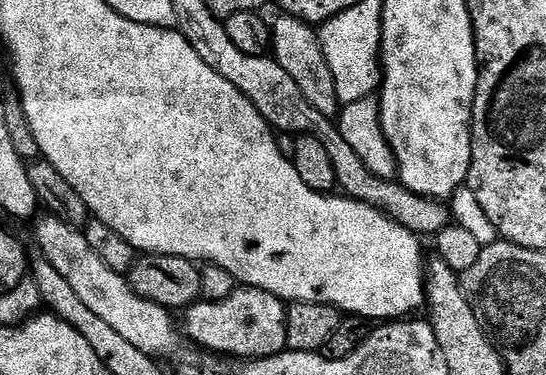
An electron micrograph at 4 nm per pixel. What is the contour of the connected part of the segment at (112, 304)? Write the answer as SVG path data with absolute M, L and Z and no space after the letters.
M51 215L42 217L35 222L35 225L37 224L36 241L44 248L43 260L48 261L50 267L54 267L54 271L58 271L58 275L62 275L62 279L66 279L66 283L70 283L74 295L90 311L94 311L94 315L98 315L98 319L102 319L108 326L114 327L114 331L118 331L118 335L122 335L122 339L134 343L134 347L138 347L138 351L142 351L147 357L164 359L167 353L172 353L179 347L180 341L182 342L182 333L177 322L176 325L172 322L173 314L169 310L162 308L150 299L142 299L142 295L138 295L132 289L132 284L128 282L125 274L110 271L110 267L106 267L106 263L102 263L102 259L98 259L98 255L94 255L94 247L90 247L90 243L77 226L68 225L62 219Z

